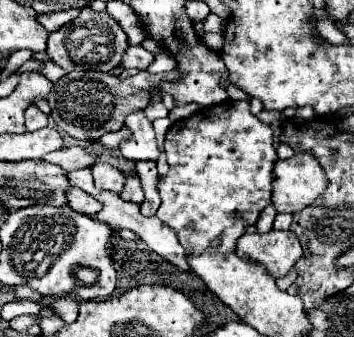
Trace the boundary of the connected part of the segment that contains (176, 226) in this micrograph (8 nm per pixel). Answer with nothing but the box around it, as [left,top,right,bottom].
[156,101,278,253]

